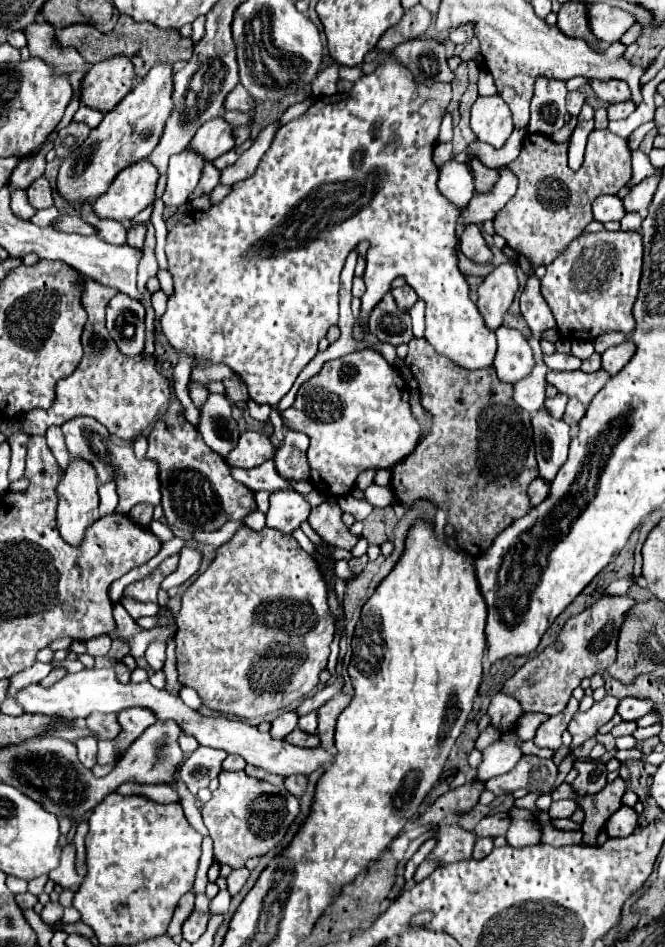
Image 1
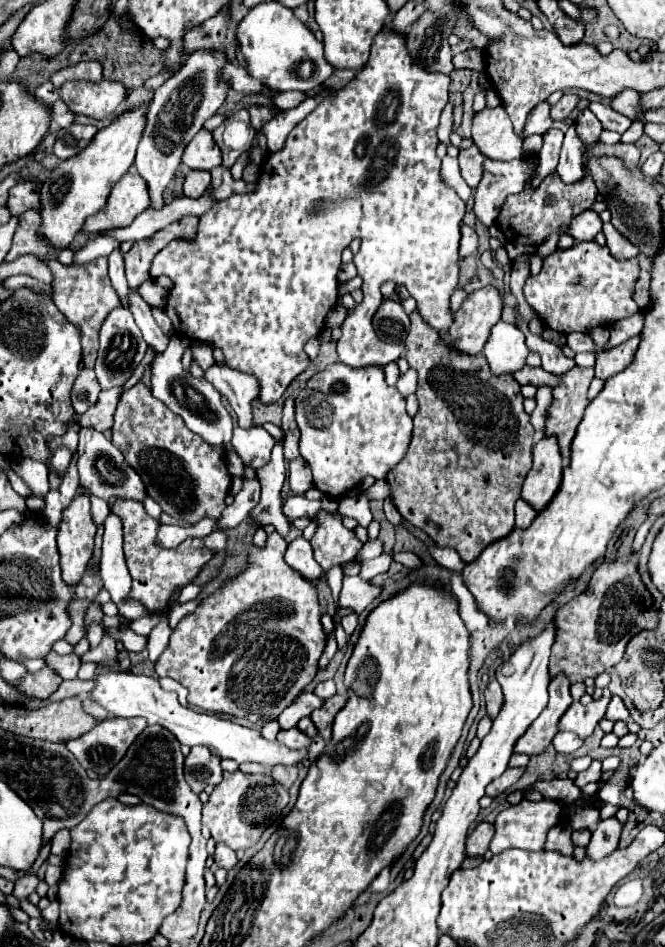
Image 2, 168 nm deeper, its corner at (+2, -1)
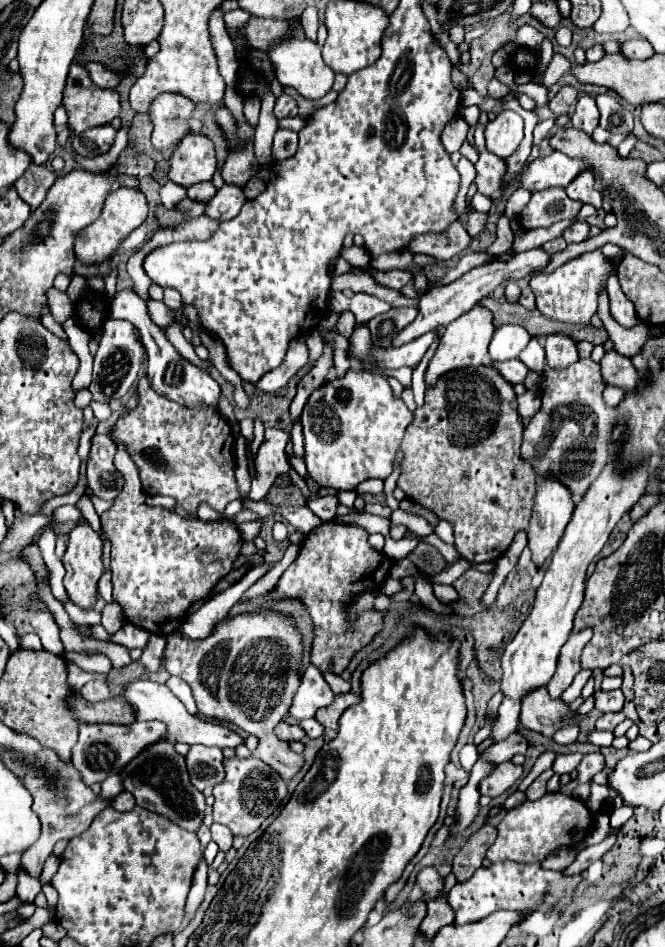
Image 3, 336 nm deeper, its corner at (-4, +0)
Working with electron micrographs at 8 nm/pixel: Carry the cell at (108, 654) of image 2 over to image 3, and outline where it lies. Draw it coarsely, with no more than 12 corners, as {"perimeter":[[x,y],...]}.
{"perimeter":[[116,601],[102,609],[102,625],[116,633],[124,625],[122,607]]}

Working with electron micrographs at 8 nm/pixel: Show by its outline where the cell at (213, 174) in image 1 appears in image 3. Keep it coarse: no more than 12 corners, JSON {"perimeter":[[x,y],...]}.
{"perimeter":[[198,183],[188,187],[188,199],[210,201],[216,193],[214,185]]}

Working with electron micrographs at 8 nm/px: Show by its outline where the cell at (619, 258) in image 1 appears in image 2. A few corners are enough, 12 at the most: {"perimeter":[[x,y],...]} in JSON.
{"perimeter":[[576,242],[524,296],[548,328],[590,332],[642,312],[638,258]]}

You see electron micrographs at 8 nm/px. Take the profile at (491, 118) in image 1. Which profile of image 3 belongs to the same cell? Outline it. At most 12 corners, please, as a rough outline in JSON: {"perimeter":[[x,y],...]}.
{"perimeter":[[502,111],[486,125],[486,149],[510,157],[522,141],[522,117]]}

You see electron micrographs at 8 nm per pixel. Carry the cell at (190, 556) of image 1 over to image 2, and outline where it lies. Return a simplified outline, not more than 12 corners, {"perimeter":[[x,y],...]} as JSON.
{"perimeter":[[212,532],[204,536],[204,548],[212,554],[226,548],[226,534]]}

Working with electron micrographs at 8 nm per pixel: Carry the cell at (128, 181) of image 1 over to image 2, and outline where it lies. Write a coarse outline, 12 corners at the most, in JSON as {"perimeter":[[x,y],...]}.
{"perimeter":[[128,172],[84,232],[128,226],[148,206],[142,176]]}

